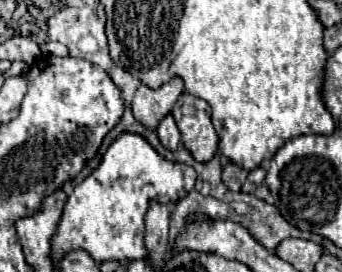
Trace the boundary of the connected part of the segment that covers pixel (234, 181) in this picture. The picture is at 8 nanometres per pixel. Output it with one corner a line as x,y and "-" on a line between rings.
225,163
223,167
223,183
231,189
231,191
241,191
241,185
247,179
247,171
235,163

